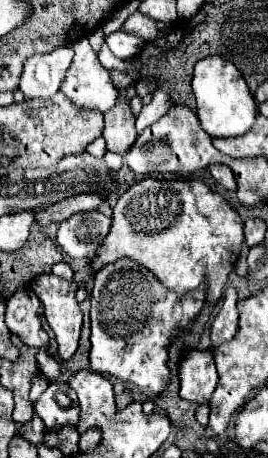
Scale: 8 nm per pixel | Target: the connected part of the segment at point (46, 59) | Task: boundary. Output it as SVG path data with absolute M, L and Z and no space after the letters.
M62 46L50 54L36 54L24 62L20 90L25 98L50 98L58 92L74 50Z

